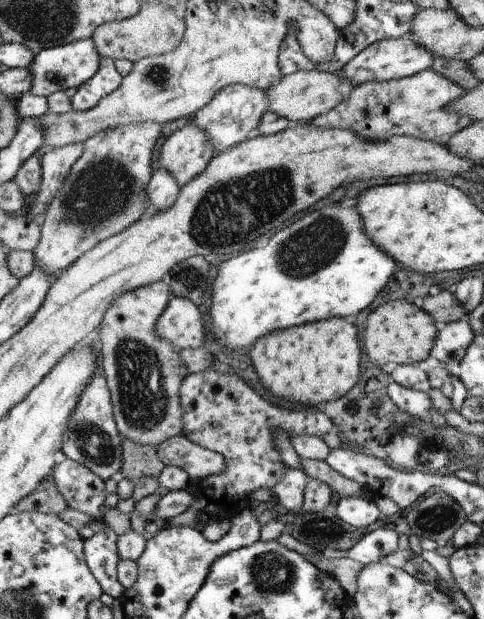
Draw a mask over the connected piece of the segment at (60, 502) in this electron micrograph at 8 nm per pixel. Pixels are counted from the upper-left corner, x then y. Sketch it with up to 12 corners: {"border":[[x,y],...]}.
{"border":[[51,475],[21,499],[21,513],[57,516],[69,509]]}

